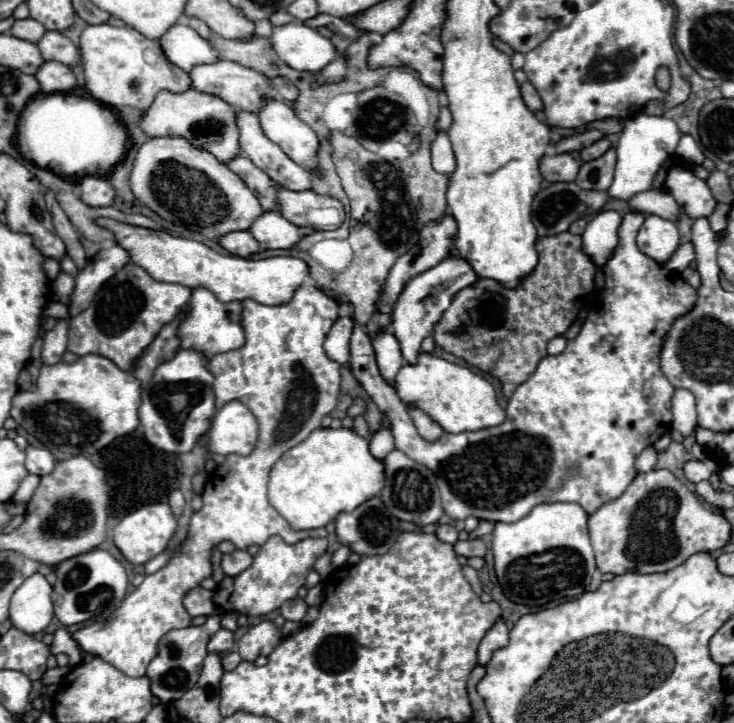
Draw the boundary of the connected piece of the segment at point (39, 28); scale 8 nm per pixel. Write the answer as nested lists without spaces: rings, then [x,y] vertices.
[[[32,18],[16,20],[14,26],[10,28],[10,34],[12,34],[12,36],[16,36],[16,38],[20,38],[20,40],[26,40],[26,42],[36,42],[36,40],[40,40],[40,36],[42,36],[44,32],[46,32],[46,28],[44,28],[40,22],[32,20]]]

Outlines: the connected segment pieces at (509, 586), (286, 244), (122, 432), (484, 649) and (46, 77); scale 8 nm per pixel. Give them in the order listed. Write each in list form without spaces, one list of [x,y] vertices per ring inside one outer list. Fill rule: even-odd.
[[[538,504],[518,522],[496,522],[492,532],[494,570],[504,594],[518,604],[544,606],[554,600],[580,596],[596,570],[588,536],[588,514],[580,504]]]
[[[264,212],[262,216],[258,216],[254,220],[254,224],[248,232],[258,240],[258,244],[264,250],[268,250],[268,248],[272,248],[272,250],[292,248],[302,238],[300,228],[294,226],[292,222],[288,222],[278,212]]]
[[[86,354],[74,364],[44,364],[36,388],[14,396],[10,416],[50,452],[72,456],[84,456],[84,452],[96,454],[116,438],[132,434],[138,428],[140,388],[142,384],[132,372],[120,370],[104,356]]]
[[[502,618],[496,620],[496,624],[486,632],[486,636],[482,638],[480,642],[480,648],[478,648],[478,664],[486,666],[494,654],[494,650],[502,648],[508,644],[508,626]]]
[[[44,62],[34,76],[36,76],[42,92],[46,92],[46,94],[70,92],[76,86],[76,78],[74,78],[72,70],[64,64],[56,64],[56,62]]]

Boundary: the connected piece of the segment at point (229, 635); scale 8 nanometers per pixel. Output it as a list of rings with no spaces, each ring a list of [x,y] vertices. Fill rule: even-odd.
[[[220,628],[208,642],[208,652],[216,652],[216,654],[226,654],[230,648],[234,646],[234,632]]]

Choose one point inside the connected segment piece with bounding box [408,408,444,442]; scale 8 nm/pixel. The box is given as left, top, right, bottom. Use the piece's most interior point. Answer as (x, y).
(427, 428)

